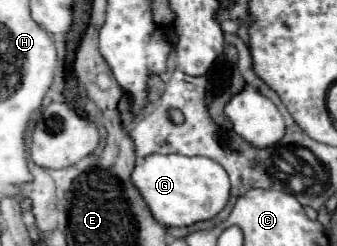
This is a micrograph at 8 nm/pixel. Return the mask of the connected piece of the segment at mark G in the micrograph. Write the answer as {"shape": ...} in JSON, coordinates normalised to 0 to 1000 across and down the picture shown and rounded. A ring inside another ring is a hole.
{"shape":[[[451,626],[427,650],[409,650],[392,699],[392,748],[415,772],[457,894],[510,927],[629,894],[671,846],[682,813],[682,724],[671,691],[659,691],[647,659],[599,634],[564,642],[540,626]]]}

